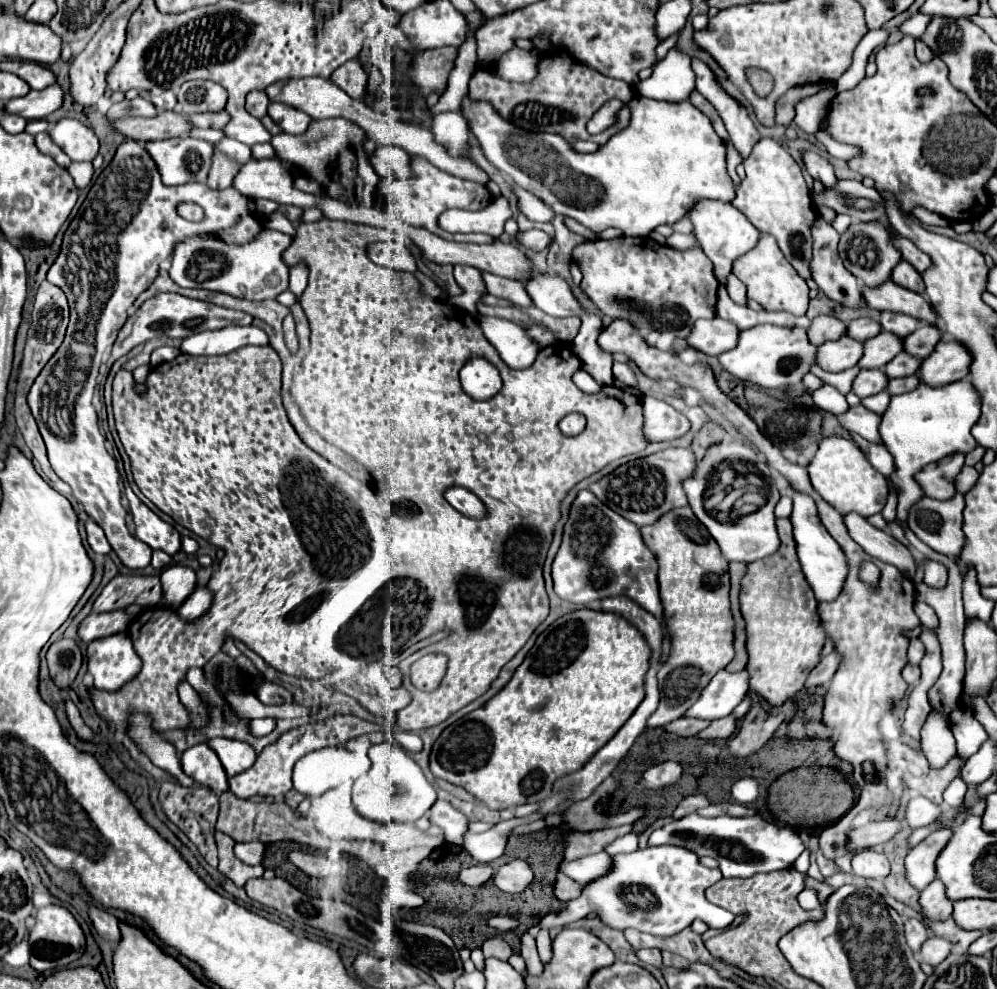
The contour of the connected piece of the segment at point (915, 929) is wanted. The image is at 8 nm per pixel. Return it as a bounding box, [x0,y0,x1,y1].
[904,917,930,953]

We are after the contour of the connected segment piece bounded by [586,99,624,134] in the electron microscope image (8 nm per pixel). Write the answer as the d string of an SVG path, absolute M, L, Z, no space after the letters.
M612 99L606 102L594 115L592 119L588 121L586 128L590 134L598 134L604 129L608 129L612 123L614 123L614 117L616 113L622 109L622 101L618 99Z

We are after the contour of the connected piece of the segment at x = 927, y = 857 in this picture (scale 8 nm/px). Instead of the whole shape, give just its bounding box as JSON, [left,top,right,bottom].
[904,829,952,891]

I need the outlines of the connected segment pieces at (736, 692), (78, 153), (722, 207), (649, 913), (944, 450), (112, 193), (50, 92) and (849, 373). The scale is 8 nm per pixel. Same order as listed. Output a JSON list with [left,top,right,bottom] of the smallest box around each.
[[686,671,748,719],[50,119,98,161],[688,201,760,291],[536,845,734,963],[880,379,980,521],[28,141,262,569],[4,83,62,121],[810,363,860,395]]

